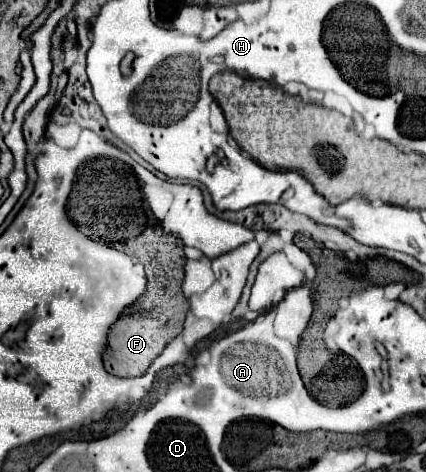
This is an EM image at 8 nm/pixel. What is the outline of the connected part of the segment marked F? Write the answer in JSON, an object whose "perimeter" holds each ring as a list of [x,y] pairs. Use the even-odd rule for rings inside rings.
{"perimeter":[[[157,231],[157,235],[151,235],[151,239],[147,239],[147,235],[141,233],[129,241],[115,241],[115,243],[127,245],[119,249],[145,263],[147,289],[141,295],[141,299],[135,301],[127,309],[127,313],[119,315],[119,319],[109,329],[109,335],[107,335],[109,347],[105,347],[103,351],[103,363],[111,375],[137,377],[137,375],[143,375],[153,363],[153,359],[165,349],[165,345],[183,331],[185,315],[189,311],[189,301],[181,291],[185,253],[183,253],[183,243],[179,245],[177,237],[165,235],[163,231]]]}

